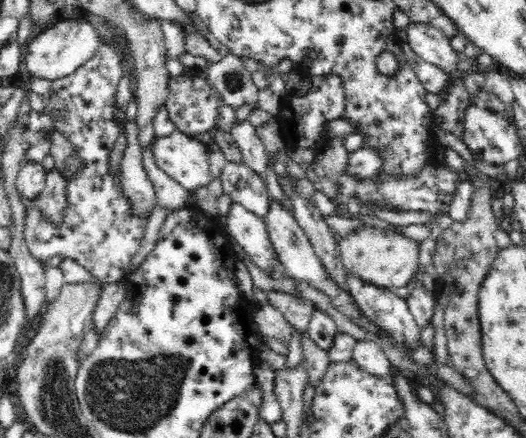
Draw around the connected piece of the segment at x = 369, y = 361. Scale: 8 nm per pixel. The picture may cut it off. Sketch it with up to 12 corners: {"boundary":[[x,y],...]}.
{"boundary":[[357,340],[353,360],[376,377],[391,364],[374,340]]}

